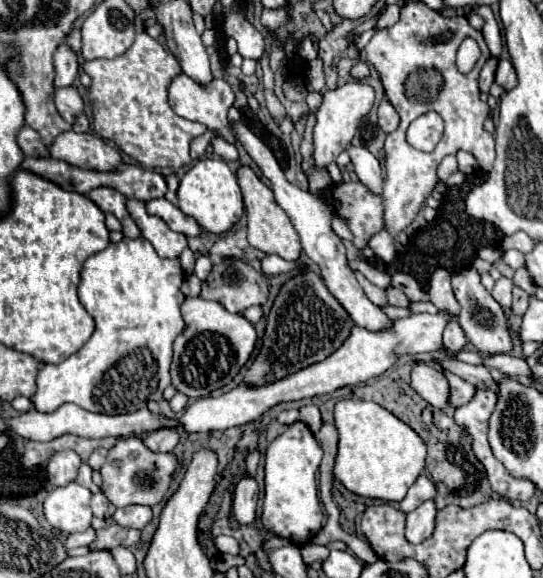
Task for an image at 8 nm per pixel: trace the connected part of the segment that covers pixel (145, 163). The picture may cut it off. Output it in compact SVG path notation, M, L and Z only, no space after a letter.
M135 18L135 28L137 38L123 56L113 60L89 60L83 64L83 70L93 78L89 88L93 128L101 138L115 142L143 168L179 170L191 164L191 140L205 134L207 128L199 122L189 122L171 110L167 104L167 82L181 70L181 66L171 52L145 34L139 18Z

